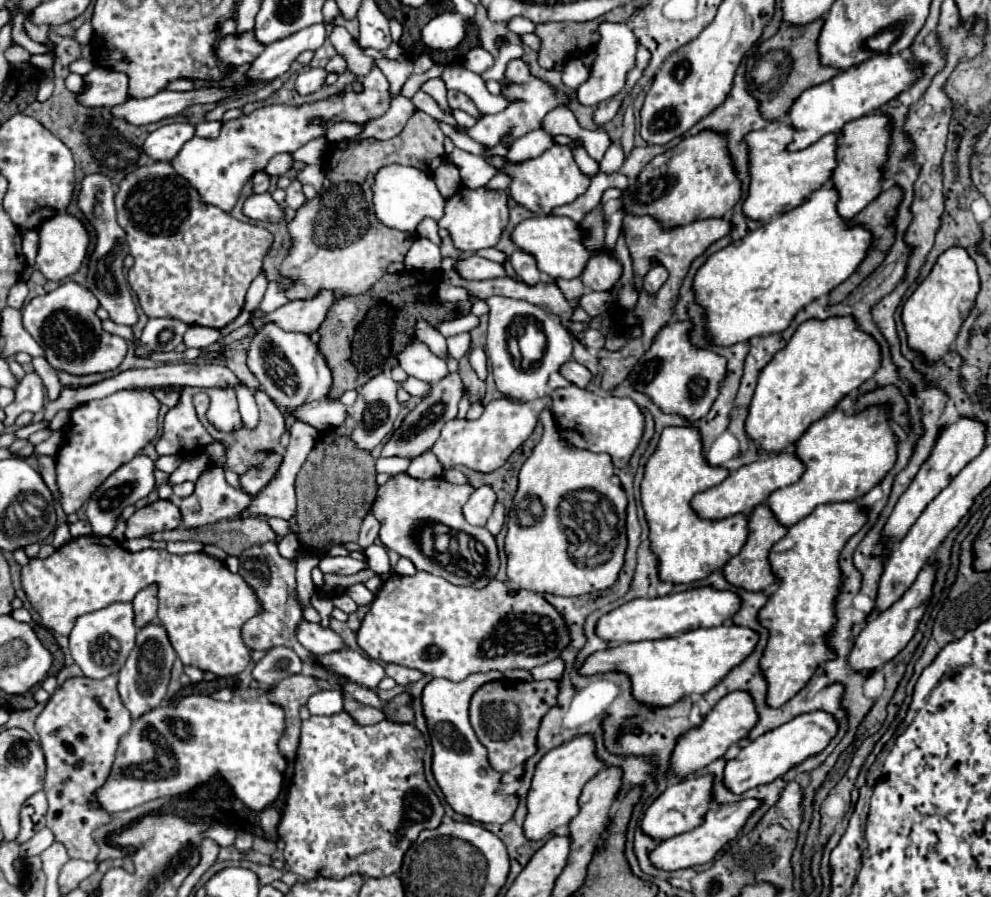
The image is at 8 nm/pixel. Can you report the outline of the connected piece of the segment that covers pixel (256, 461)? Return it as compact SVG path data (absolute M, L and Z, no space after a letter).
M257 390L255 396L257 396L259 412L261 412L259 428L257 428L257 430L245 430L245 428L241 428L241 430L231 432L231 434L223 434L223 432L215 430L215 428L207 422L205 412L207 412L207 406L209 406L209 396L207 396L205 392L201 392L201 394L197 394L197 396L193 398L193 406L195 406L197 418L201 420L201 424L205 426L205 430L209 430L209 434L211 434L217 442L221 442L221 444L225 446L225 456L227 456L225 466L227 466L229 470L237 472L237 474L243 474L245 470L249 470L249 468L253 468L253 466L259 466L259 464L269 456L269 452L273 452L275 448L279 448L279 438L281 438L281 434L285 432L285 418L283 418L283 414L277 410L277 406L271 402L271 398L269 398L265 392L261 392L261 390Z

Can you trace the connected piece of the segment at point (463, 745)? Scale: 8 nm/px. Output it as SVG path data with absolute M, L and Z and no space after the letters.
M485 672L485 674L471 674L461 682L449 682L443 678L433 678L425 684L421 694L423 716L427 722L427 730L431 736L433 746L433 776L445 794L447 804L463 816L469 816L475 822L487 824L505 824L513 810L517 808L515 796L497 796L495 790L499 788L501 774L493 770L485 758L485 748L477 742L477 736L469 724L469 700L475 690L491 680L501 680L501 672Z

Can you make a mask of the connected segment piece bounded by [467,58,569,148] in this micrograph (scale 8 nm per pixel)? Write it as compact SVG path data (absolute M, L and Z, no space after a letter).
M521 58L507 64L507 70L505 70L505 76L503 76L501 84L503 84L503 92L501 92L503 96L507 96L507 98L521 98L521 100L513 102L507 110L503 110L503 112L499 112L495 116L479 118L479 122L473 128L469 128L469 132L467 132L467 136L471 136L475 142L485 144L489 148L497 146L497 142L501 142L503 136L507 136L507 144L511 144L515 138L519 138L519 136L535 130L535 128L541 128L543 116L549 110L553 110L555 106L559 106L563 100L569 100L565 94L557 92L547 82L541 82L539 78L531 76L527 64Z

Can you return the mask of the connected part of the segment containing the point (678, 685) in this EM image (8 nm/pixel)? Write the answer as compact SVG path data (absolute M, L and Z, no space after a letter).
M717 626L717 628L699 628L685 632L677 638L631 642L621 646L609 646L607 650L593 652L579 666L581 676L593 676L599 672L621 672L631 680L633 700L649 704L655 708L673 706L683 696L705 694L711 690L733 666L741 664L755 648L757 632L741 626Z

